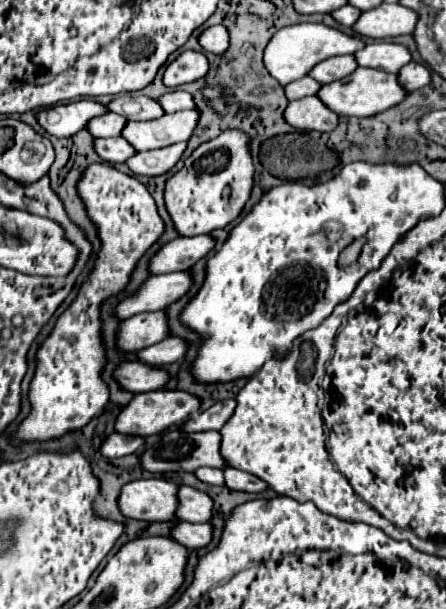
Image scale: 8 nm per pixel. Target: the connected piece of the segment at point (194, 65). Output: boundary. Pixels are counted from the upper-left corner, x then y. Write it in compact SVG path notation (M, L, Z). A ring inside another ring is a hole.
M183 51L173 63L167 65L163 83L167 87L179 87L183 83L191 83L205 77L207 71L209 71L209 61L203 53Z

